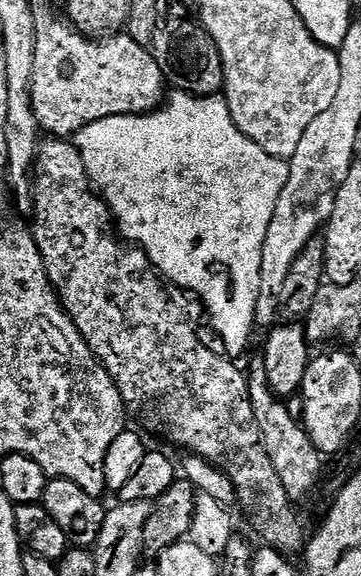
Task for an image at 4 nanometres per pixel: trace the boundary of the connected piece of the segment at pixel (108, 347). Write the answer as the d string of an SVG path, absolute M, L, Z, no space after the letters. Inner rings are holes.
M66 139L47 142L39 148L32 174L32 232L62 308L122 392L127 414L131 418L139 417L146 424L147 434L155 433L226 473L235 485L237 504L266 544L263 546L281 553L283 558L297 558L305 550L308 533L302 530L294 514L295 502L290 500L288 491L284 491L284 483L280 483L272 459L268 459L268 451L264 451L260 427L256 427L256 415L252 415L247 374L243 370L241 373L228 358L221 357L226 355L217 348L209 349L198 338L185 311L170 301L167 286L146 252L124 243L116 232L110 209L90 184L80 151Z

